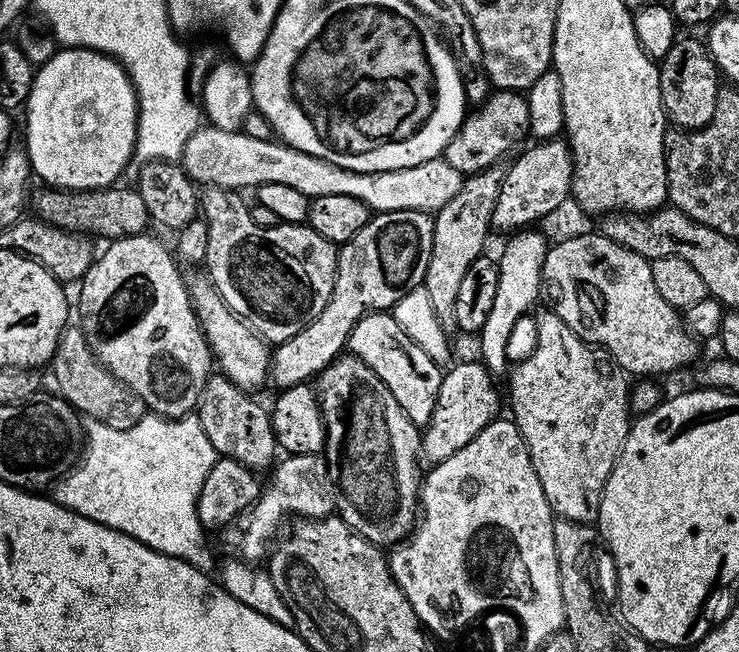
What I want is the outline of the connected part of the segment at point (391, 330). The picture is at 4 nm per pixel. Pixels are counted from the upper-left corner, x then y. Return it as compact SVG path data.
M378 311L361 317L348 336L346 348L351 355L362 358L362 362L366 362L366 366L370 366L382 382L386 382L394 398L398 398L398 406L406 410L410 422L418 426L427 426L431 422L435 402L438 401L441 365L435 364L430 354L409 338L391 314Z

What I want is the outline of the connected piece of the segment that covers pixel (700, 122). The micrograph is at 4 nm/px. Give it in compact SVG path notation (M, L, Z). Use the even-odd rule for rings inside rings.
M681 35L670 46L670 50L666 50L666 54L658 61L658 67L660 69L660 93L662 94L665 117L671 123L673 120L676 123L673 125L680 130L699 130L706 127L710 118L714 116L716 99L722 91L722 80L718 75L718 68L716 72L716 64L712 61L707 46L692 36Z

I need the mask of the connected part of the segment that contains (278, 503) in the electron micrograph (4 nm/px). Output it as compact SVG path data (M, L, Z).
M319 453L287 455L275 465L272 474L274 474L272 489L265 487L257 501L220 534L223 542L244 561L258 562L258 559L262 560L267 555L269 540L289 514L307 519L320 519L331 515L338 506L335 485L328 474L327 459Z

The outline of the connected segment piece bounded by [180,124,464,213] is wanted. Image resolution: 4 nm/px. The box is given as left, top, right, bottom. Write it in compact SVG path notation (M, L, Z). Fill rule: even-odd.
M209 124L201 125L187 140L180 164L188 177L202 186L218 186L233 190L255 189L262 185L276 182L279 185L290 186L298 190L302 195L311 199L325 196L326 194L346 194L347 197L358 198L363 204L374 212L392 212L398 210L421 210L431 213L440 209L461 188L464 177L454 170L449 163L442 158L427 160L416 167L403 168L398 171L380 172L354 172L345 168L334 166L324 159L314 158L304 151L294 150L283 142L264 140L258 136L244 134L245 131L226 131Z

